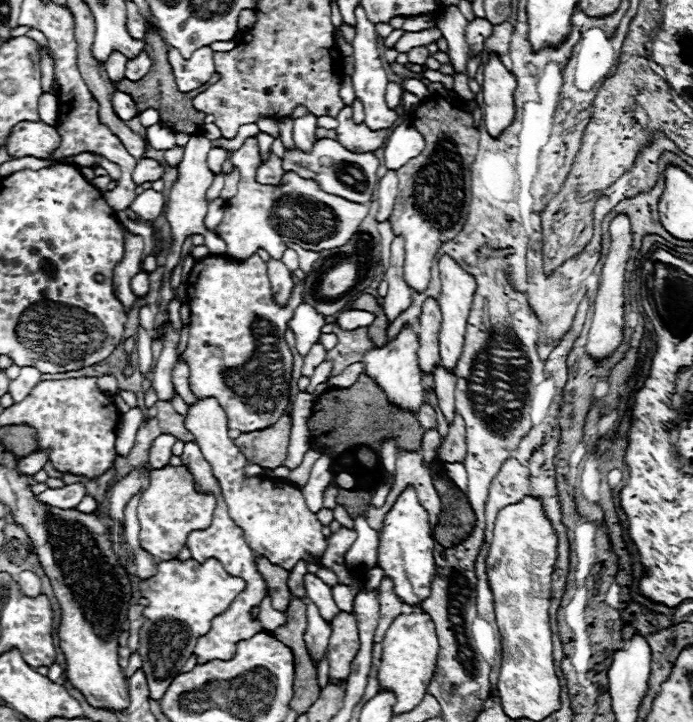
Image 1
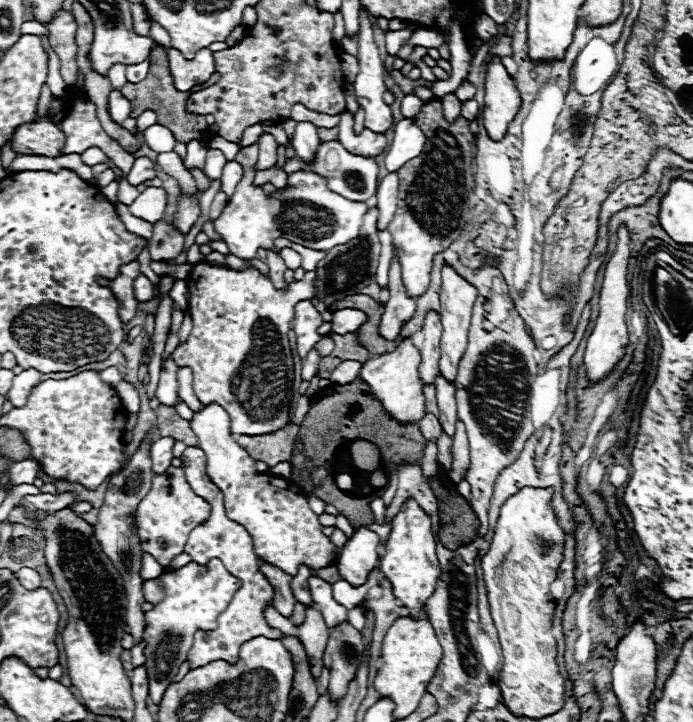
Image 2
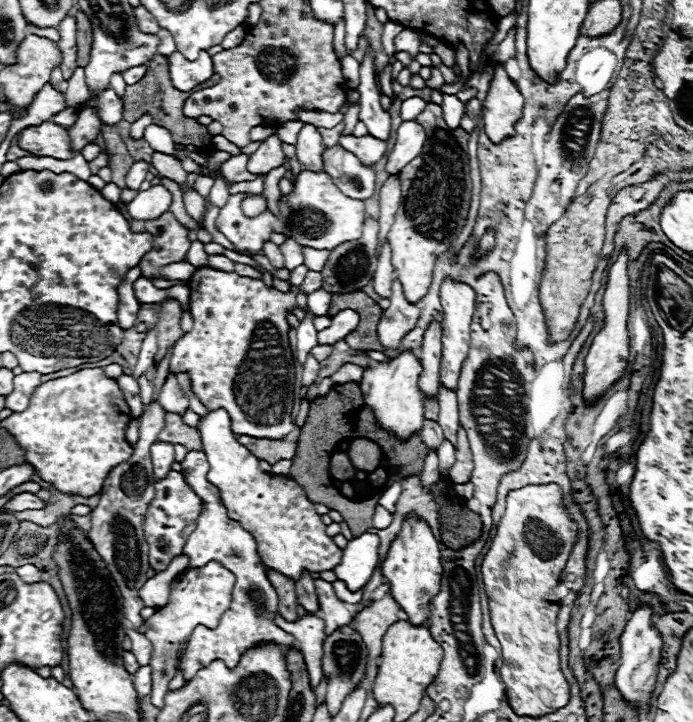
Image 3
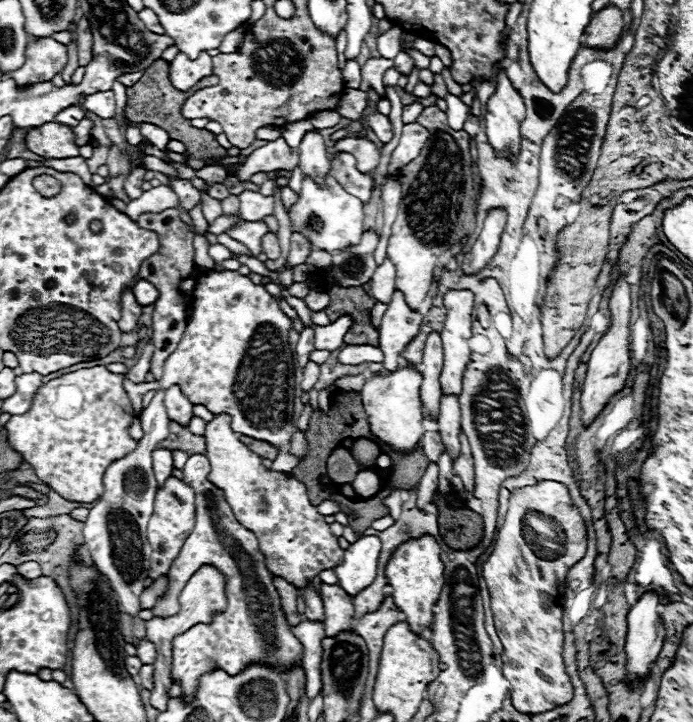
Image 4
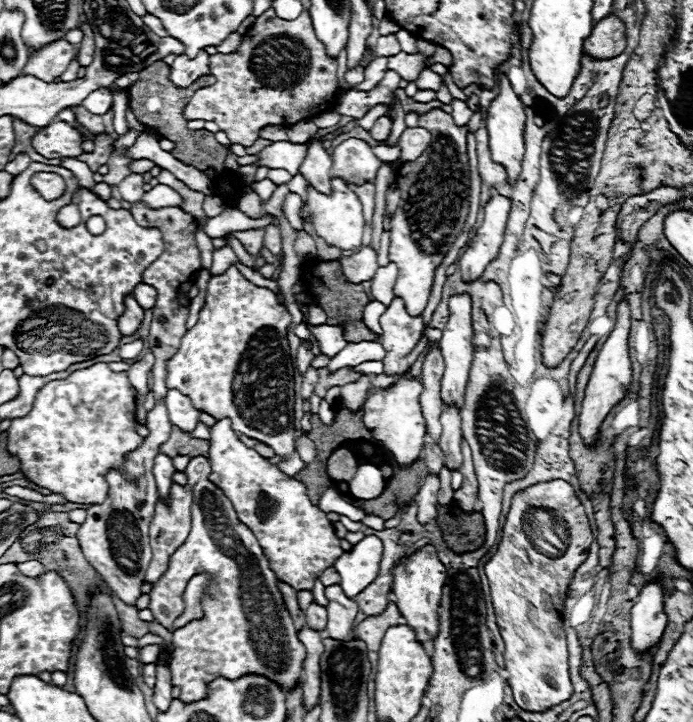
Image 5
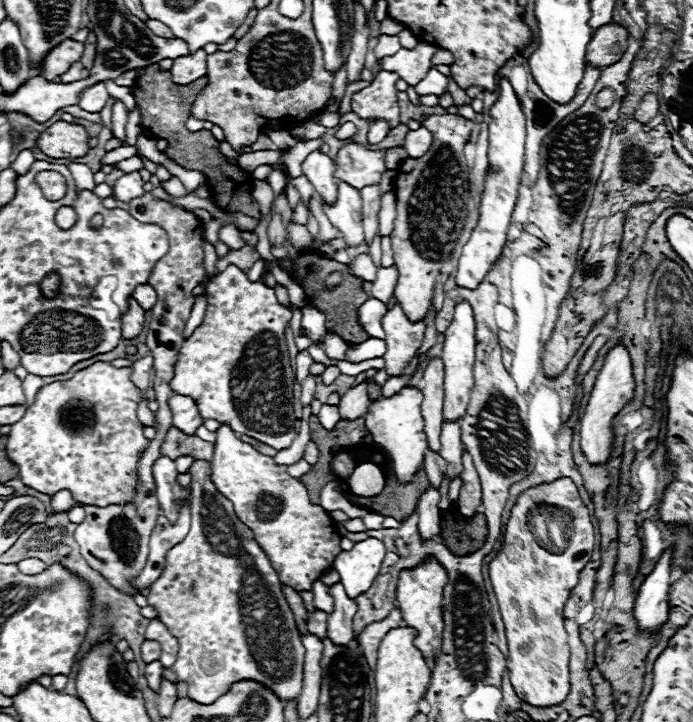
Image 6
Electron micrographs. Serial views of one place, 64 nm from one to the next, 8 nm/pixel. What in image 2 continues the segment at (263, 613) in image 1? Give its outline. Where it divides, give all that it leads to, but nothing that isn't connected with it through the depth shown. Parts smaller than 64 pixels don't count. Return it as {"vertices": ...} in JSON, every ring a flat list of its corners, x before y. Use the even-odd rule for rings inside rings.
{"vertices":[[268,606,264,610,264,618,268,620,270,628,278,628,284,634,292,634,292,636,298,636,302,640,306,654,310,658,312,676,318,680,320,670,322,670,322,656,324,656,326,642,328,642,328,636,330,636,330,628,326,626,322,614,316,608,306,608,306,620,298,628,294,628,288,618,278,622,278,612,272,606]]}

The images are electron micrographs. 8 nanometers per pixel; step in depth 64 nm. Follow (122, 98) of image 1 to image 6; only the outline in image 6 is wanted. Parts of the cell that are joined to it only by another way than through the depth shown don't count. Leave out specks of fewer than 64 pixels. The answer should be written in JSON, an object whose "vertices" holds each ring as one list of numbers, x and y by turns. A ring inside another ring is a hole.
{"vertices":[[100,82,100,84,94,84,90,88,86,88,86,92,82,94,80,98,80,108,82,110,88,110,88,112,100,112,104,108,104,104,108,102,108,92,106,92,106,86]]}

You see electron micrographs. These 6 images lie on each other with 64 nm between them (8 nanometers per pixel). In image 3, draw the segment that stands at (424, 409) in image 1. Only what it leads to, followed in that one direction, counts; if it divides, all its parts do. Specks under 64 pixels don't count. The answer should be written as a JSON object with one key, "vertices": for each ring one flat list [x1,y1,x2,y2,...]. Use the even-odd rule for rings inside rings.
{"vertices":[[426,420,424,426,422,426,422,430,420,430,420,440,428,446,428,450,436,450,440,446,440,442,444,440,442,428,438,426,438,422]]}

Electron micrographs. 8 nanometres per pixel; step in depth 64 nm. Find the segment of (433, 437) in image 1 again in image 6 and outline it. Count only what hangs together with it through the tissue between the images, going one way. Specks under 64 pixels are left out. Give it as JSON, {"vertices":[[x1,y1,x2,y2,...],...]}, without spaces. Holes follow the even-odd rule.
{"vertices":[[428,486,424,496,420,496,416,514,418,514,418,528,422,538,440,536,440,492,434,486]]}

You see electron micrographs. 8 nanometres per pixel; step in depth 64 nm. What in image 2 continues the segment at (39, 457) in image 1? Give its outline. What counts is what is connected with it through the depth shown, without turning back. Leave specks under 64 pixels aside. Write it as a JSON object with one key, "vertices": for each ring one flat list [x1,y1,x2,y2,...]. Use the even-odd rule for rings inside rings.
{"vertices":[[26,458,26,460,22,460,22,462,12,462,12,464,10,464,10,470,22,470,22,478,24,478,24,474,26,474,28,484,32,484,34,478,38,476,40,464,38,464,38,460,34,460,34,458]]}

